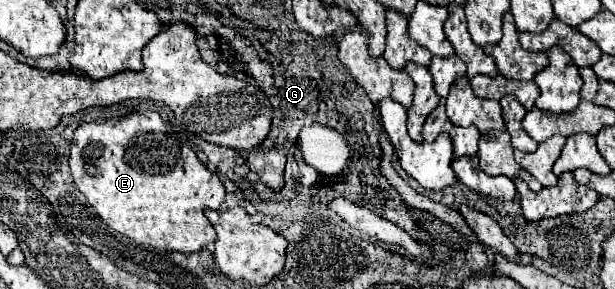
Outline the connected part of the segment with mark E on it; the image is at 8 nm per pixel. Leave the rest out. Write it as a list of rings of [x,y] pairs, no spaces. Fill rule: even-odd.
[[[110,106],[102,120],[86,122],[76,128],[70,146],[70,174],[78,190],[94,206],[98,216],[116,232],[158,250],[200,252],[216,240],[216,230],[208,222],[204,208],[220,208],[224,202],[224,186],[186,144],[176,144],[160,114],[122,112],[122,106]]]

